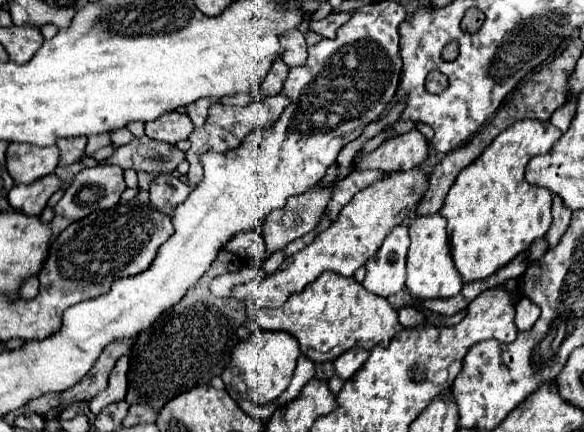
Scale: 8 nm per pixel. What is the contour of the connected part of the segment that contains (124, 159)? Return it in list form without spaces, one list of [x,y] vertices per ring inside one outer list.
[[[132,143],[124,145],[124,147],[118,147],[116,153],[114,153],[110,159],[103,160],[100,164],[108,165],[108,163],[110,163],[110,165],[120,165],[122,169],[130,169],[132,163],[134,163],[134,159],[132,159],[132,149],[134,149]]]

